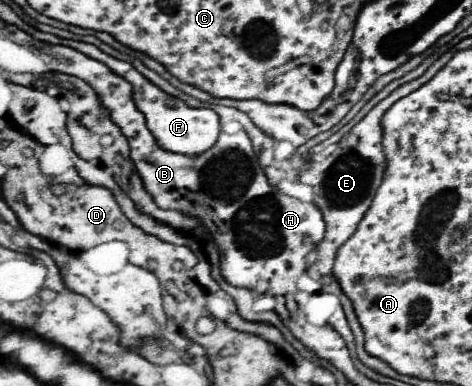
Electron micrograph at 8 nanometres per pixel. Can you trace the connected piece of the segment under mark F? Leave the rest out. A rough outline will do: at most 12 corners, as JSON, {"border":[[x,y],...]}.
{"border":[[30,28],[34,38],[70,44],[134,84],[134,100],[158,144],[194,156],[218,140],[212,108],[190,108],[130,62],[92,44]]}

